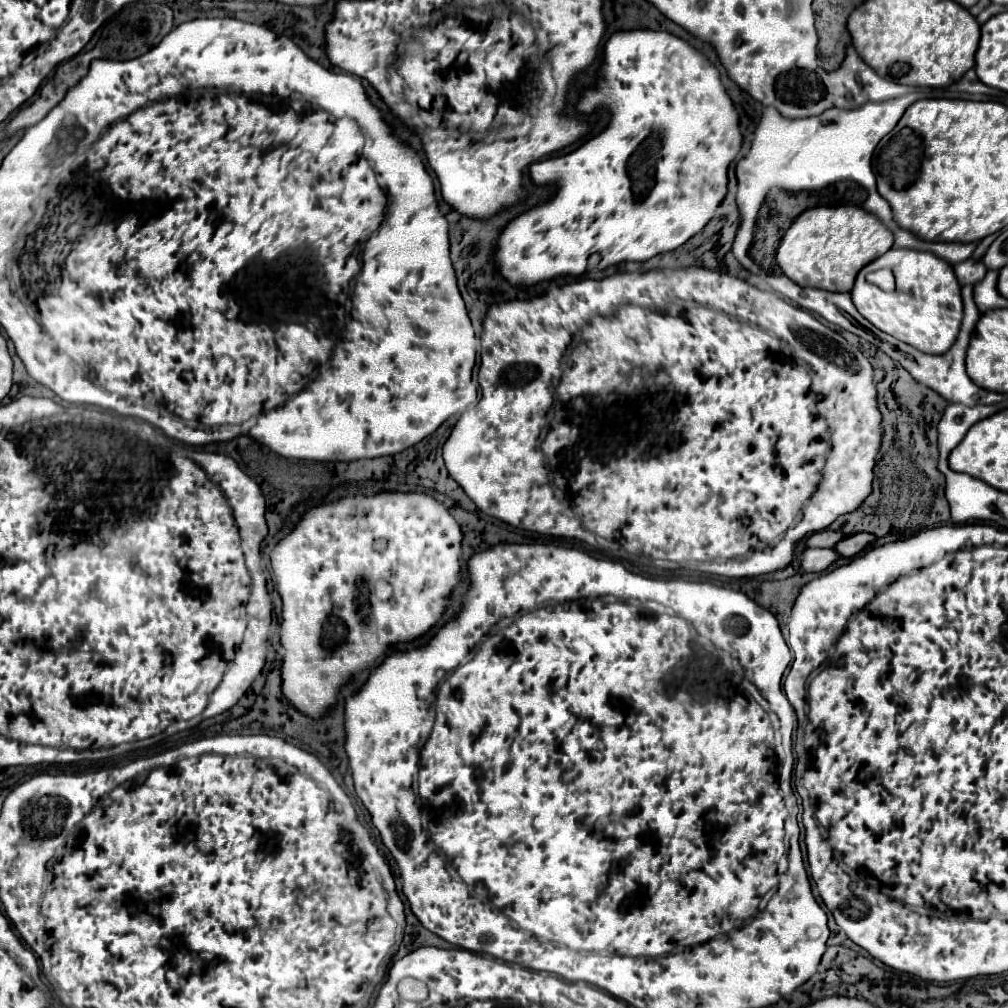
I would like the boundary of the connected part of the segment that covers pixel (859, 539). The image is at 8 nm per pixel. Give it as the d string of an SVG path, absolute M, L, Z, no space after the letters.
M855 533L855 535L849 535L849 537L841 539L841 541L833 547L833 551L839 553L841 557L853 557L853 555L857 555L859 551L863 551L873 539L875 539L875 537L869 535L869 533Z

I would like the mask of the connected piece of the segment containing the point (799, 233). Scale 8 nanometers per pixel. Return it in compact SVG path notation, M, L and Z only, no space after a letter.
M835 205L835 207L813 207L803 211L793 225L787 229L777 249L777 263L781 271L801 287L815 287L833 293L849 293L853 289L857 273L869 263L889 251L893 245L893 233L871 213L857 205Z

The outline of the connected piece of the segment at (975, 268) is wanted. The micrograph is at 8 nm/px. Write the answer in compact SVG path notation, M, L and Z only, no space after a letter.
M967 259L959 265L955 265L953 269L955 269L955 275L957 275L961 285L975 285L987 273L987 267L983 265L983 261L975 261L975 259Z

